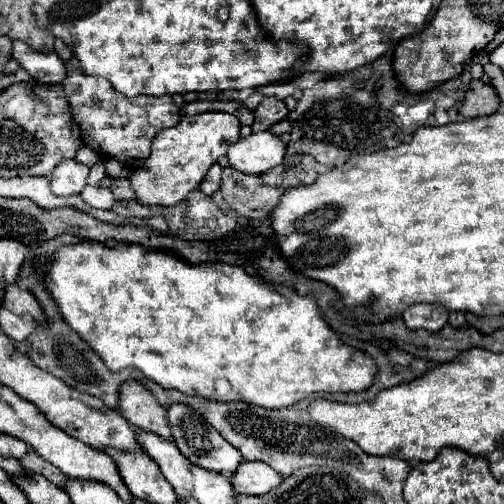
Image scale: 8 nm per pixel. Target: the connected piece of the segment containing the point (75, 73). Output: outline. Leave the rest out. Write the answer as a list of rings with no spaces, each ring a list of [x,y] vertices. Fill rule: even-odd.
[[[75,56],[67,62],[67,70],[69,72],[63,80],[63,90],[71,106],[71,116],[81,128],[81,138],[85,146],[93,148],[101,156],[111,156],[119,160],[123,166],[135,168],[137,164],[141,164],[149,156],[151,142],[157,132],[177,126],[181,120],[179,108],[175,106],[171,96],[161,96],[159,100],[149,99],[148,95],[133,98],[121,96],[107,80],[97,80],[83,74],[83,68]],[[149,101],[159,104],[151,104]]]

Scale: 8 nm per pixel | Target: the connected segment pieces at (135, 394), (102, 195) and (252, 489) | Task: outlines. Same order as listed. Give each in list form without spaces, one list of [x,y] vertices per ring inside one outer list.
[[[133,380],[125,382],[125,388],[121,388],[121,414],[125,420],[129,420],[129,424],[133,424],[133,428],[173,440],[173,432],[167,422],[167,410],[161,408],[157,400],[153,400],[145,386]]]
[[[85,186],[81,192],[81,198],[91,206],[91,208],[101,208],[109,210],[115,204],[115,198],[109,188],[103,186]]]
[[[241,462],[237,476],[231,478],[233,490],[247,496],[265,496],[283,482],[283,476],[265,462]]]

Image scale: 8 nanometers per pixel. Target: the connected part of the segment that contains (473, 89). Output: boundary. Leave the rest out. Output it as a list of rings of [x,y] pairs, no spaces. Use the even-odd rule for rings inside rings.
[[[471,80],[469,92],[465,94],[463,104],[459,106],[461,116],[475,118],[475,116],[489,116],[497,112],[499,108],[499,96],[491,84],[485,84],[481,80]]]

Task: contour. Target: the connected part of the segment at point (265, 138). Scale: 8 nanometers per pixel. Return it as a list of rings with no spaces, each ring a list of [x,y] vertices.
[[[253,132],[229,146],[229,166],[245,174],[261,174],[283,162],[285,144],[271,132]]]

